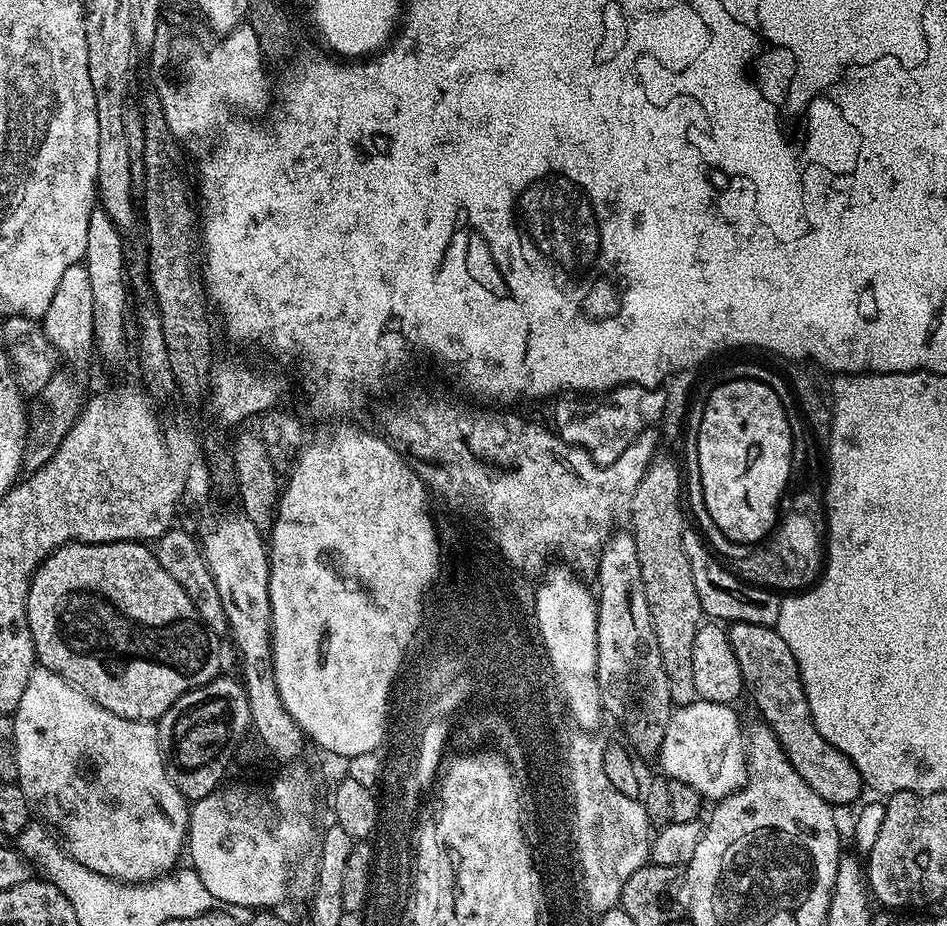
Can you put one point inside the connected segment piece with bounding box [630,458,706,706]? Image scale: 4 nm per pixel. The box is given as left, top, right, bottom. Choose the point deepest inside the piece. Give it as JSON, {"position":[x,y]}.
{"position":[657,521]}

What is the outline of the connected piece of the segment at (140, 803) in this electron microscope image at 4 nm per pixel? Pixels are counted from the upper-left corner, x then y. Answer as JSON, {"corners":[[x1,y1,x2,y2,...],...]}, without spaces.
{"corners":[[35,667,30,674,30,682,26,682,26,690,22,690,22,702,18,702,16,711,12,716,12,734,16,749,15,783,28,799,35,815,49,829,54,830,64,845,64,851,73,856,82,866,94,870,112,880,122,880,125,884,142,884,149,880,156,880,159,876,166,876,177,867,180,852,185,851,186,837,188,834,189,801,185,800,182,793,170,782,164,769,164,759,160,753,160,743,156,737,156,724,147,720,131,720,122,718,94,702,80,688,75,688,58,674,42,667]]}

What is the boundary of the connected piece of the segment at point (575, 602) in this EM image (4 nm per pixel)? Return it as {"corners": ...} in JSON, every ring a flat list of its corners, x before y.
{"corners":[[568,566,556,568,552,577,536,591,537,629,548,653,548,660,559,680,567,711,581,729,592,730,602,717,600,693,596,690,597,597]]}

